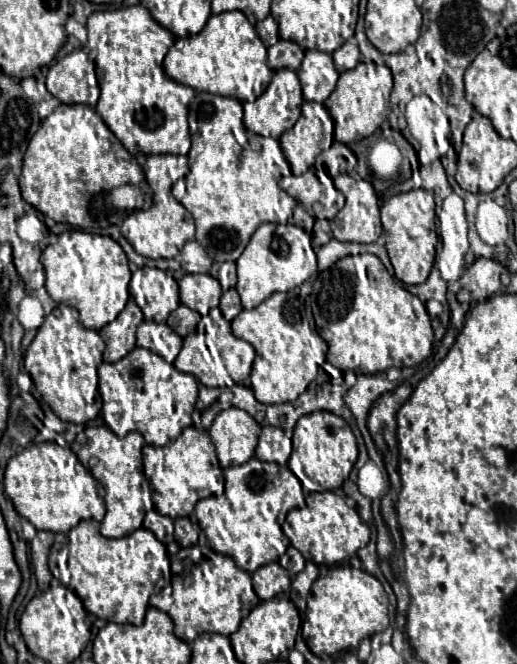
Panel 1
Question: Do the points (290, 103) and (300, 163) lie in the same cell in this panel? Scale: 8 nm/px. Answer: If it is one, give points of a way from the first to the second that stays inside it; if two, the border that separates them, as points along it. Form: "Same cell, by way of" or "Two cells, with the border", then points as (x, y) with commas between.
Two cells, with the border (278, 139), (283, 132), (290, 130), (297, 123), (302, 114), (304, 102)

